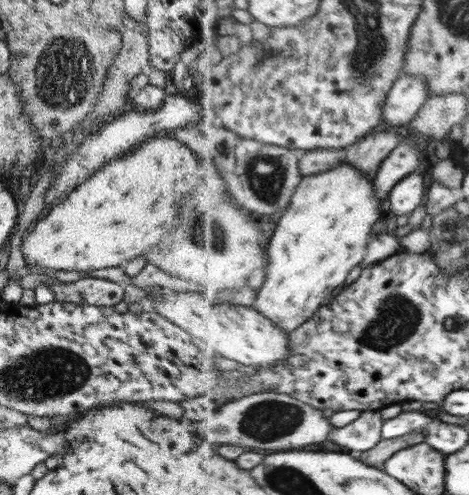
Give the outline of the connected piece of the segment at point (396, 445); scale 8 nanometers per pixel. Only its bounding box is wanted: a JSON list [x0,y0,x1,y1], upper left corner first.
[356,430,426,468]

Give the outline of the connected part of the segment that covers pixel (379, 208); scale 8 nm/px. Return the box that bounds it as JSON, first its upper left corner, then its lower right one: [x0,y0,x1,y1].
[253,162,389,334]

